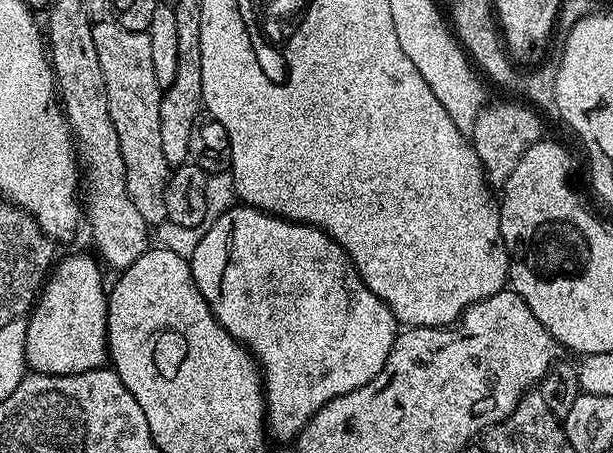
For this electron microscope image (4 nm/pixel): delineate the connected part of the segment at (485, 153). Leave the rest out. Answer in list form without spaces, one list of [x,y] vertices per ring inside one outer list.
[[[488,102],[479,112],[477,121],[469,133],[477,157],[483,166],[483,172],[487,174],[487,182],[492,185],[506,183],[513,169],[517,169],[517,161],[521,161],[525,151],[545,135],[541,121],[543,119],[530,106],[515,102],[517,103]]]

